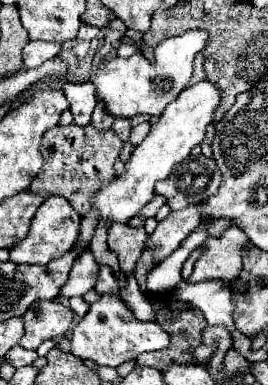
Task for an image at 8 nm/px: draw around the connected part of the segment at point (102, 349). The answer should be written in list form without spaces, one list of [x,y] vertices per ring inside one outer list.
[[[106,295],[106,297],[100,297],[96,303],[92,303],[88,313],[72,329],[70,353],[80,359],[94,361],[96,365],[120,367],[124,361],[136,359],[140,353],[164,349],[168,341],[170,341],[168,333],[156,321],[144,323],[134,319],[134,315],[124,307],[120,297]]]

